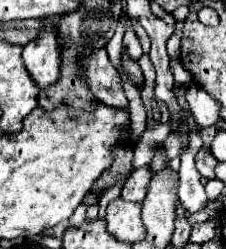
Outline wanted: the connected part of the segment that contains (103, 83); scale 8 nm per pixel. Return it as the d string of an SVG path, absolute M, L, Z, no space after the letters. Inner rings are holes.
M106 48L94 50L92 56L82 62L82 70L98 102L116 110L128 110L128 98L122 90L120 74L108 60Z

